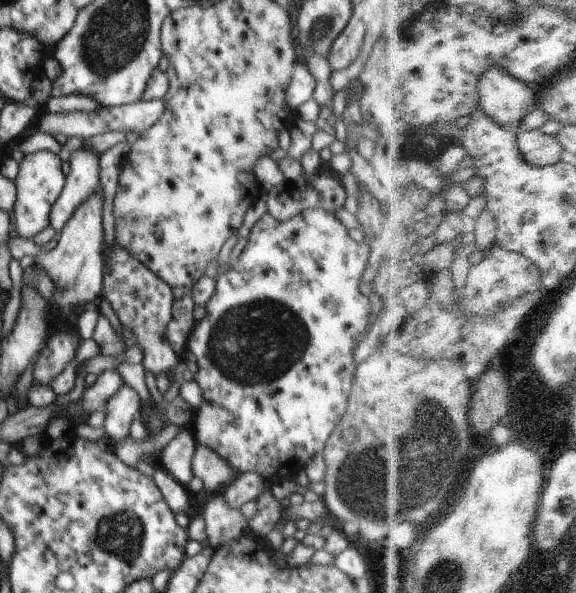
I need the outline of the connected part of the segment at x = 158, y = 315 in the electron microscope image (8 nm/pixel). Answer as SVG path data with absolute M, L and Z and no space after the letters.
M116 237L111 247L106 245L105 239L102 239L102 261L104 261L102 296L106 298L112 310L116 313L122 327L132 332L136 345L142 349L144 357L141 364L146 371L154 373L155 376L162 375L162 373L169 375L170 369L175 368L180 360L174 349L170 347L170 343L166 341L166 337L168 337L166 325L172 321L172 303L174 303L172 288L156 273L152 273L146 265L142 265L142 261L132 257L122 245L118 244Z

